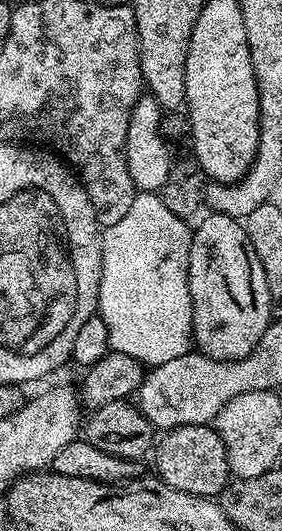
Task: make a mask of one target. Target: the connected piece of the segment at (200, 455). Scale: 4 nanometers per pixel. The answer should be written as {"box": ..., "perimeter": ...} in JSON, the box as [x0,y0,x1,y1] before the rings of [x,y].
{"box":[156,424,231,498],"perimeter":[[[192,424],[168,429],[165,436],[156,445],[156,475],[167,486],[179,490],[183,494],[217,498],[228,489],[231,483],[229,459],[223,446],[223,438],[216,427],[207,424]]]}

